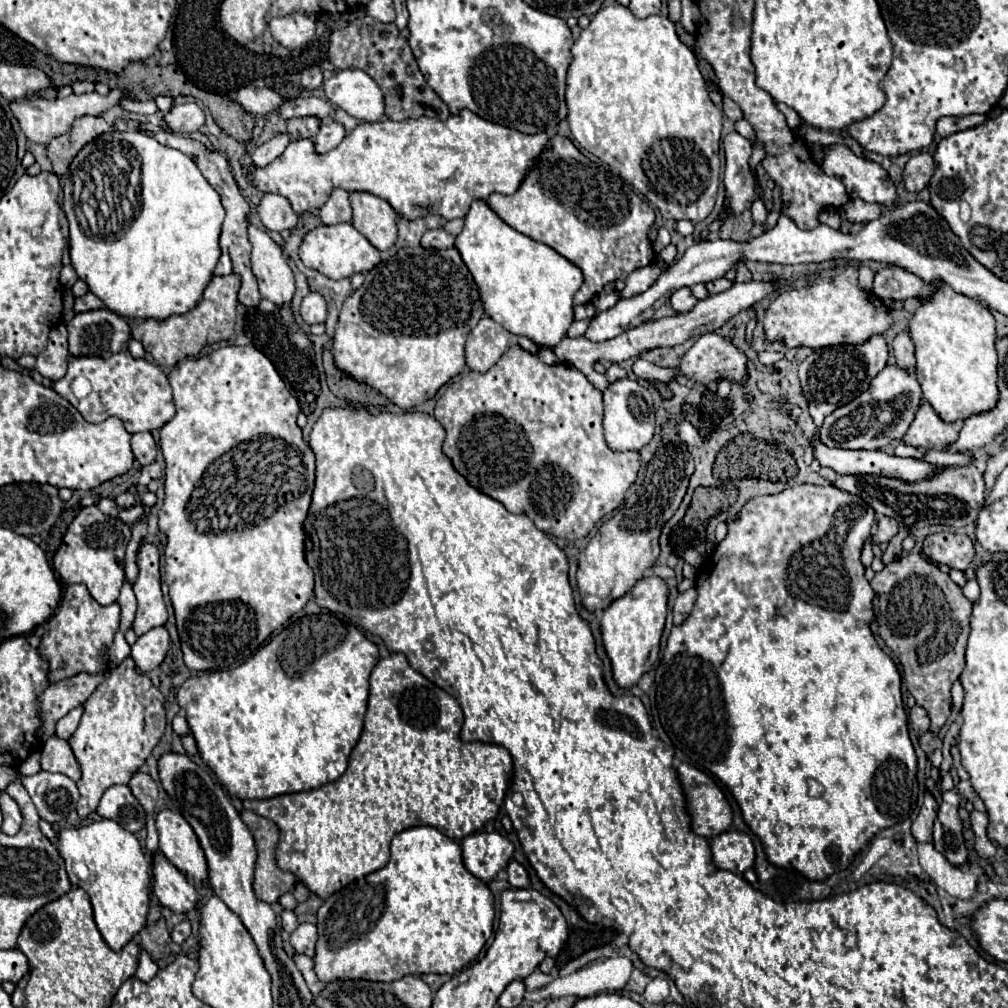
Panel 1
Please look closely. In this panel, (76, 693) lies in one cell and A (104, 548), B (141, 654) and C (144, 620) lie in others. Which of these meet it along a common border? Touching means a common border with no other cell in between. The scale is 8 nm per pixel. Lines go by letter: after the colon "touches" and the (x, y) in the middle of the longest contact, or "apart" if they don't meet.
A: apart
B: apart
C: apart

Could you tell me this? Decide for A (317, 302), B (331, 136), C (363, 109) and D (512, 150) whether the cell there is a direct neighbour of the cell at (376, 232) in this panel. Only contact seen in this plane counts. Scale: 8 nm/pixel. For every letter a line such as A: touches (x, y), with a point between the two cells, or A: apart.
A: apart
B: apart
C: apart
D: touches (378, 197)

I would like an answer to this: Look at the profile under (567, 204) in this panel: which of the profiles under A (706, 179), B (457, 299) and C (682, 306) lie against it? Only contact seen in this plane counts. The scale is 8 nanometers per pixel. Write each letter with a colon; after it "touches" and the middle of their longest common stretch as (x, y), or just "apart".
A: touches (628, 183)
B: apart
C: apart

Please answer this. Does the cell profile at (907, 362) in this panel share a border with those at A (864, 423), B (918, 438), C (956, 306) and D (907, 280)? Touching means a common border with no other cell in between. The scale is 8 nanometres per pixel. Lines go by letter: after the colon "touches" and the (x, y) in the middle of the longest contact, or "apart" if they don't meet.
A: touches (903, 369)
B: apart
C: touches (913, 350)
D: apart

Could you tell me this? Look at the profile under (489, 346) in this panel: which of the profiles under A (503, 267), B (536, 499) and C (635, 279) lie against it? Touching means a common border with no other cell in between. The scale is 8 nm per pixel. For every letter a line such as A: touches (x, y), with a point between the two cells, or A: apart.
A: touches (511, 333)
B: touches (501, 355)
C: apart

